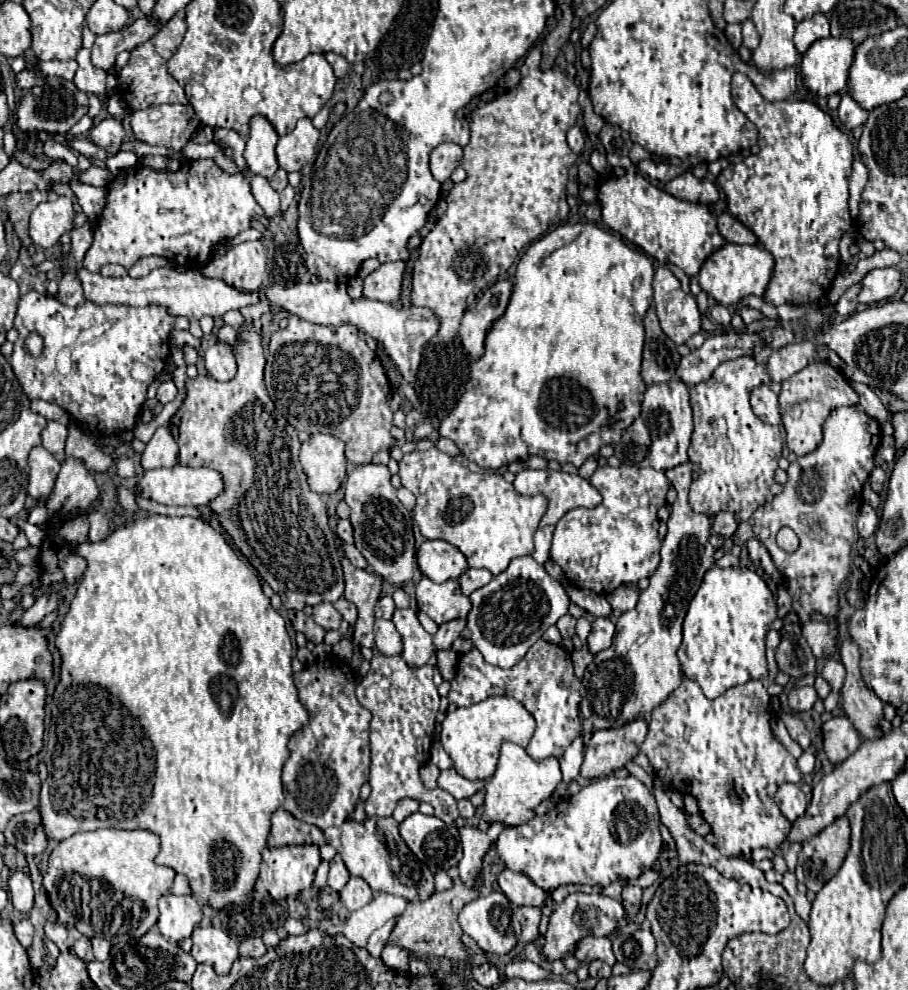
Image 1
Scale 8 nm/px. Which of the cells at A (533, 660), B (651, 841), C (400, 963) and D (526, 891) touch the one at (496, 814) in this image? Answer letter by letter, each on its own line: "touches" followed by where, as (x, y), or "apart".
A: touches (540, 759)
B: touches (522, 823)
C: apart
D: apart

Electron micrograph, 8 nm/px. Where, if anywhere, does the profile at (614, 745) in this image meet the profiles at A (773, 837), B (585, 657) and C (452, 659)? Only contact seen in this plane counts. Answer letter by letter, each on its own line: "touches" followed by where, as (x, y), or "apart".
A: touches (645, 736)
B: apart
C: apart

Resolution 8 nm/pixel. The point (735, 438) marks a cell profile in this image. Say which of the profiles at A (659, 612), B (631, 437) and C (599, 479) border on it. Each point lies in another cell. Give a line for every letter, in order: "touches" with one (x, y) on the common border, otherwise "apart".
A: touches (690, 505)
B: touches (693, 423)
C: apart

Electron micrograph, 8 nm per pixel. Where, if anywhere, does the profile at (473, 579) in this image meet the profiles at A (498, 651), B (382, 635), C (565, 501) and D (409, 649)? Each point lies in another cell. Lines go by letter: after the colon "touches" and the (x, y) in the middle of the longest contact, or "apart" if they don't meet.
A: touches (481, 586)
B: apart
C: apart
D: apart

